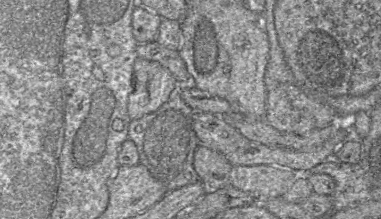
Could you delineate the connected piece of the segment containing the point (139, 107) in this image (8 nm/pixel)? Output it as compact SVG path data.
M137 57L133 69L133 91L127 106L130 120L156 111L176 88L171 72L157 62Z

